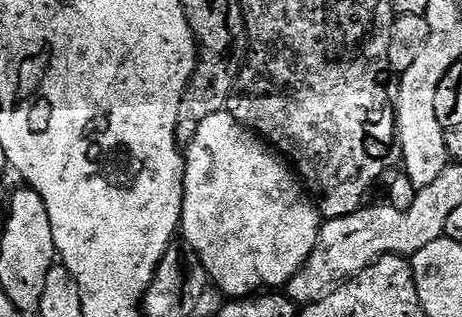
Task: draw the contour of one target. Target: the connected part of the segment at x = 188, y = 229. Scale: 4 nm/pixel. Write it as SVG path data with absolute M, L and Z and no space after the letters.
M228 110L211 114L211 118L199 126L183 155L185 201L180 231L183 236L185 232L184 243L197 253L215 288L217 284L225 298L249 298L262 290L284 289L290 278L305 265L311 250L315 250L323 223L321 213L307 195L294 169L244 128Z

